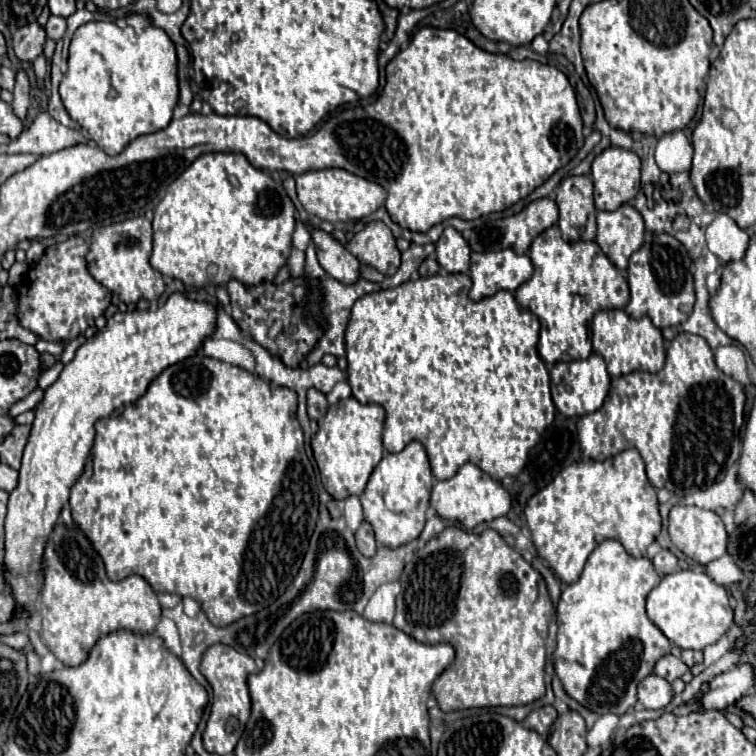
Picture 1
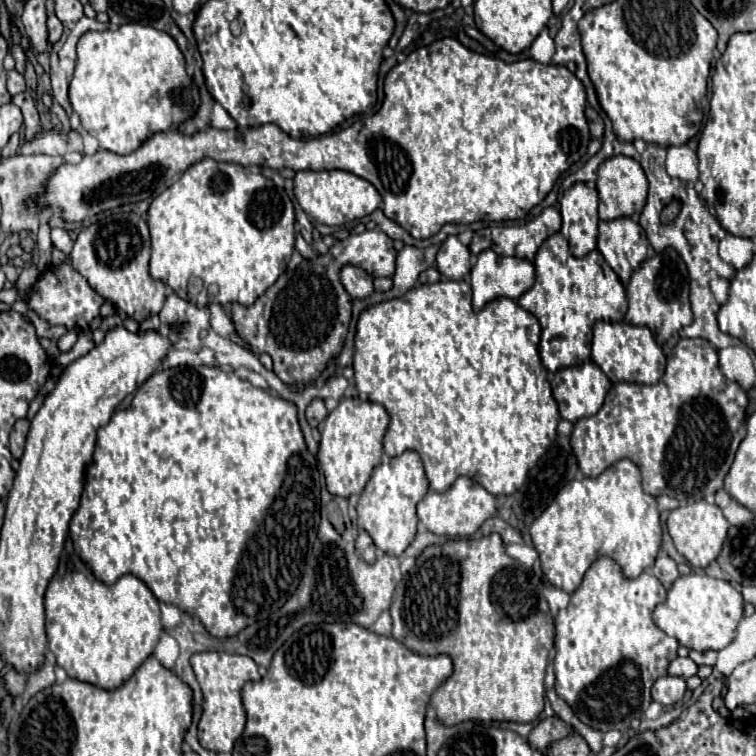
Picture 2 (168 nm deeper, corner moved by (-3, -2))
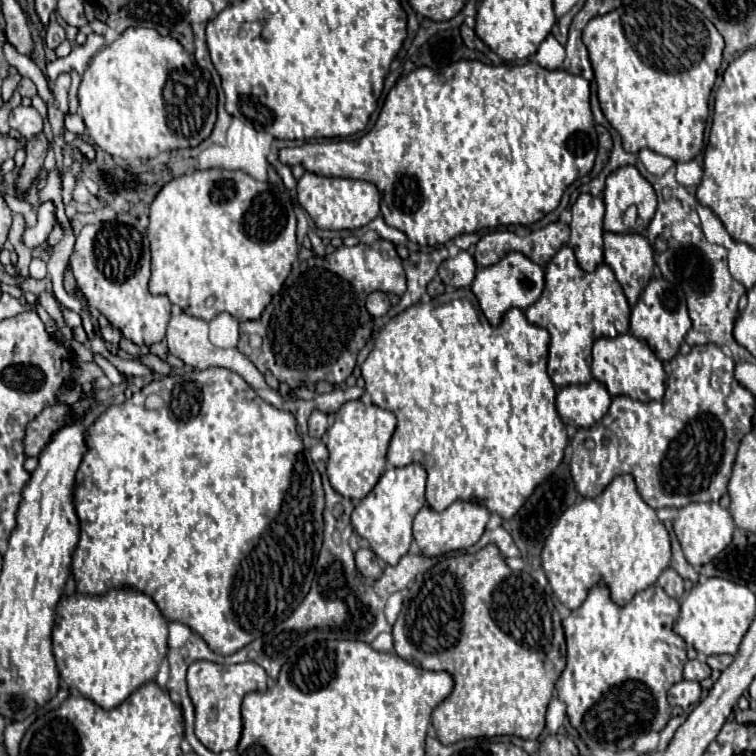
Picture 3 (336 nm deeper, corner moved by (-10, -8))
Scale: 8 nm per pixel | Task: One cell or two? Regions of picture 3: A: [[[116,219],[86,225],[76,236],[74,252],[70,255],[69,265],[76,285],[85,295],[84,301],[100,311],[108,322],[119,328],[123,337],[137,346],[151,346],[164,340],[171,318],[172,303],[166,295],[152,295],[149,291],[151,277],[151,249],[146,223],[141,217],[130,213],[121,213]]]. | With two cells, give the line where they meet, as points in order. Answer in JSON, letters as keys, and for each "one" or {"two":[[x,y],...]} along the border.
{"A":"one"}

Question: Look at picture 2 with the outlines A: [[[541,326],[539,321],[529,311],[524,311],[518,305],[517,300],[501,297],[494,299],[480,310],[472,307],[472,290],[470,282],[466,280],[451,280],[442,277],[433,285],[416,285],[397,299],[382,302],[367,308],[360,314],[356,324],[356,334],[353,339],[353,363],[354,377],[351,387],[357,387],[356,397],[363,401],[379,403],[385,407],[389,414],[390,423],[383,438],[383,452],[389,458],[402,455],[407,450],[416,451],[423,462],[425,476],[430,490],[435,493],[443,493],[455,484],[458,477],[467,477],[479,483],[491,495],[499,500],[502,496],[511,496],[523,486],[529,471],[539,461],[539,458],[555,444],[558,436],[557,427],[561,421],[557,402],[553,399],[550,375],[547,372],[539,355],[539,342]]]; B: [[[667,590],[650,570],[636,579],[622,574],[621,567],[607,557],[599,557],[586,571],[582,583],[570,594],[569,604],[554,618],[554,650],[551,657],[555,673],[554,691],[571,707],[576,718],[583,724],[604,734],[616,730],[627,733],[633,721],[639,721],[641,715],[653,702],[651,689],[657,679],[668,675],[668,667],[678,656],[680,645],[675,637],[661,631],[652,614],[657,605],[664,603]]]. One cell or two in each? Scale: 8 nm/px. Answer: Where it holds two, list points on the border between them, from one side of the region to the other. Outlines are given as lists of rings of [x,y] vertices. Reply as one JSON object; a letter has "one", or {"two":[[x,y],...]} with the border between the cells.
{"A":"one","B":"one"}

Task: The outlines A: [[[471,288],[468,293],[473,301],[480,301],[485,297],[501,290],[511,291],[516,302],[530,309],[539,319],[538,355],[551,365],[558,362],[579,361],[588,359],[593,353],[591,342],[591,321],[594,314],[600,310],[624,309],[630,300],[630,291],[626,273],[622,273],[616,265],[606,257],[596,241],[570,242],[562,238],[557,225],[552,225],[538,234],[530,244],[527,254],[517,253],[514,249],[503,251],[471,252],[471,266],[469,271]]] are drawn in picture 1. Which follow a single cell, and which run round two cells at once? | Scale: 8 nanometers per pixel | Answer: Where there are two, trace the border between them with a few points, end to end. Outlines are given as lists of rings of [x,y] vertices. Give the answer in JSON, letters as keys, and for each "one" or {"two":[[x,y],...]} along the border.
{"A":{"two":[[528,253],[533,272],[513,292]]}}

